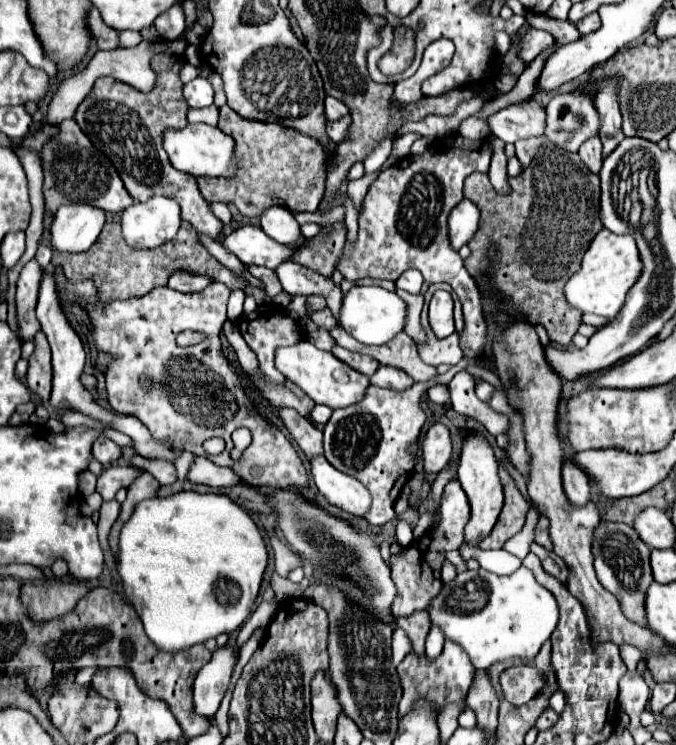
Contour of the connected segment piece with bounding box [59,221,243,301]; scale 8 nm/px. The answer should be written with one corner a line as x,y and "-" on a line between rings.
189,221
181,223
181,229
173,241
167,241
157,249
133,249
125,243
119,225
105,225
99,239
91,245
89,251
79,255
75,253
73,257
65,257
65,261
59,261
59,265
63,267
67,279
73,279
73,281
93,279
99,289
101,301
147,295
153,289
153,285
167,285
169,275
179,267
195,273
207,273
221,283
243,283
227,267
223,267
213,255
209,255
209,251
199,243
197,231

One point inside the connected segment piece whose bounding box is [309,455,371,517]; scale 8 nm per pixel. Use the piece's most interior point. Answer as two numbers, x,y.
345,492

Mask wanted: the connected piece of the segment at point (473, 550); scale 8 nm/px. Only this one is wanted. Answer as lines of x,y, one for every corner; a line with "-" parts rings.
461,545
459,549
461,557
463,559
471,559
475,557
481,565
481,569
485,571
491,571
495,575
511,575
513,571
517,571
521,567
521,559
517,559
515,555
503,551
503,549
497,549
497,551
483,551
479,547
467,547
467,545

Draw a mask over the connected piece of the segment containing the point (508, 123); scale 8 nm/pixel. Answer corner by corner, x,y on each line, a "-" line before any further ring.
531,99
525,103
509,105
493,113
487,119
487,123
495,137
499,137
505,143
515,143
517,139
543,135
545,113
543,113
543,107
535,99

